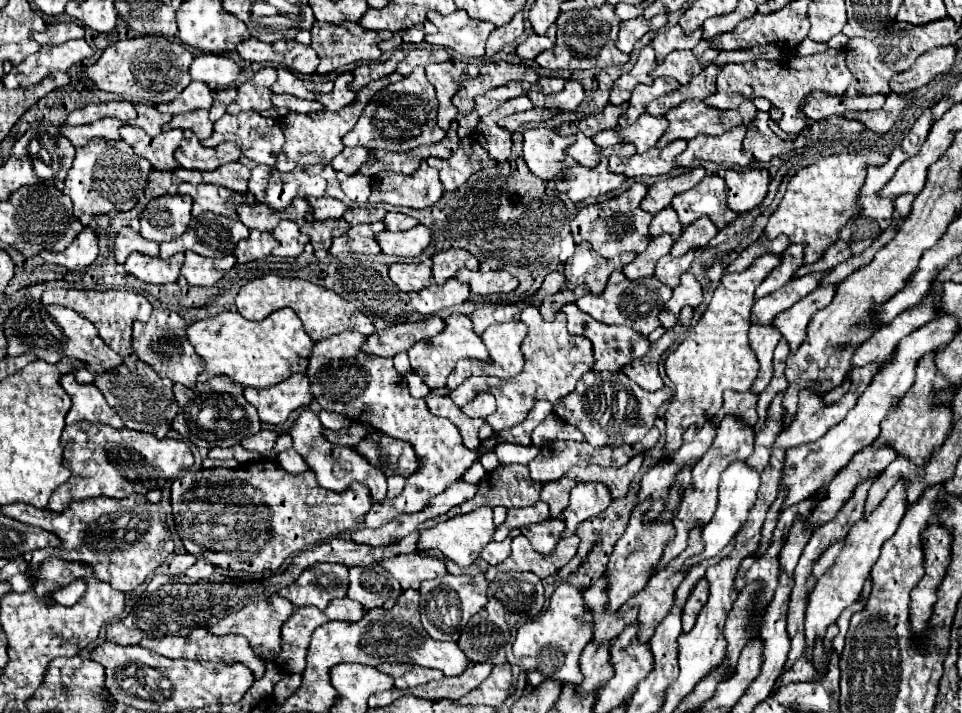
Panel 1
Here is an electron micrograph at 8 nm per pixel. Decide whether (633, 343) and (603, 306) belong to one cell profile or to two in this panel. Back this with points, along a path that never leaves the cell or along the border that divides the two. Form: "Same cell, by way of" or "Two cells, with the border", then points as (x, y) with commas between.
Two cells, with the border (574, 301), (582, 312), (589, 314), (593, 319), (599, 320), (602, 324), (630, 327), (633, 328), (633, 331), (648, 337)

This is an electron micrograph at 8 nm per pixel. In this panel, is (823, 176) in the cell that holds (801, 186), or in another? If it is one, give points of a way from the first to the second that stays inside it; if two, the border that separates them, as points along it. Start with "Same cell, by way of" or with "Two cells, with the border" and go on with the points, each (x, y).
Same cell, by way of (813, 186)

